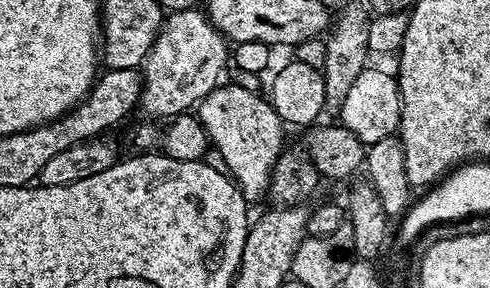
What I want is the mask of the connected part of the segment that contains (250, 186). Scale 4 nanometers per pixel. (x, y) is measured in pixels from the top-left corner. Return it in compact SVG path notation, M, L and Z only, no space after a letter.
M233 82L225 84L212 89L197 103L196 115L204 126L209 143L224 154L231 177L242 189L243 196L247 201L254 202L267 195L272 166L284 147L284 125L265 95L244 90Z

